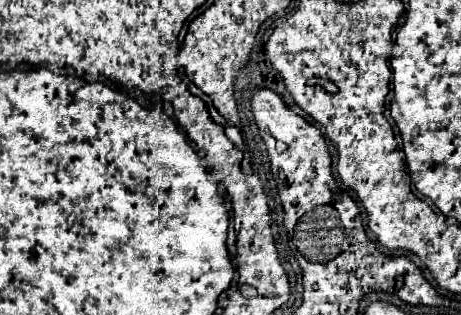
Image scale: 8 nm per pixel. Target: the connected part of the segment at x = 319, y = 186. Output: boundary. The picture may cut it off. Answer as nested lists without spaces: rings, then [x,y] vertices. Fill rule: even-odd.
[[[268,88],[254,90],[252,110],[254,110],[256,124],[260,128],[260,134],[268,146],[272,172],[274,174],[282,172],[288,182],[288,186],[284,186],[280,190],[280,198],[282,198],[284,212],[286,212],[284,226],[286,226],[288,234],[292,236],[294,226],[306,212],[314,210],[316,206],[336,204],[332,194],[338,194],[340,188],[338,188],[336,180],[332,178],[332,156],[328,152],[328,146],[326,146],[320,130],[316,126],[308,124],[296,112],[292,112],[276,92],[272,92]]]

